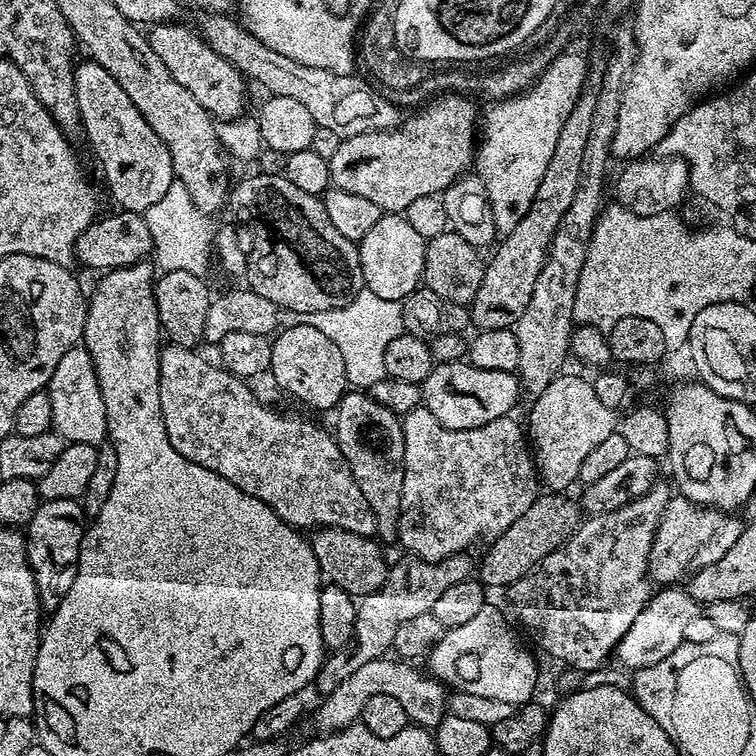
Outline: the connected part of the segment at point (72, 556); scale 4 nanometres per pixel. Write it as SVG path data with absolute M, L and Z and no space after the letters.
M54 498L43 501L26 525L28 565L36 573L36 585L40 591L40 606L45 613L55 612L60 604L61 588L65 583L64 571L71 569L80 557L80 547L86 531L86 513L80 500Z

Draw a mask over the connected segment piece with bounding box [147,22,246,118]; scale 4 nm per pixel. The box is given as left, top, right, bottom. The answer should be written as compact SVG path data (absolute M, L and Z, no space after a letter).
M163 22L151 25L147 33L148 45L154 50L154 54L158 54L158 58L162 58L162 63L166 70L170 70L174 80L186 86L186 90L190 90L190 94L198 98L200 105L212 117L239 117L243 113L240 111L244 108L244 84L246 85L244 73L230 62L226 62L222 54L216 54L195 27L187 28L180 23Z

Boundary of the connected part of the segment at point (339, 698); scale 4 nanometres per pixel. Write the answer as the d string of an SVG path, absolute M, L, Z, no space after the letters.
M399 658L388 659L365 662L359 670L354 670L354 674L350 674L350 678L344 679L321 699L324 701L316 708L317 733L341 732L351 724L357 723L362 714L362 706L366 706L367 700L374 698L374 694L390 694L390 698L396 699L406 709L409 721L413 725L429 730L435 730L439 726L440 719L446 714L444 684L427 671L419 672L415 663Z

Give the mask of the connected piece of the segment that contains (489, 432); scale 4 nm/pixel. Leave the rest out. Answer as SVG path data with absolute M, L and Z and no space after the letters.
M422 406L403 413L402 418L408 424L401 419L404 473L398 544L408 551L405 553L418 560L445 560L459 552L468 552L471 544L479 540L497 540L530 510L538 495L538 473L521 421L519 424L511 415L506 415L474 430L450 430Z

